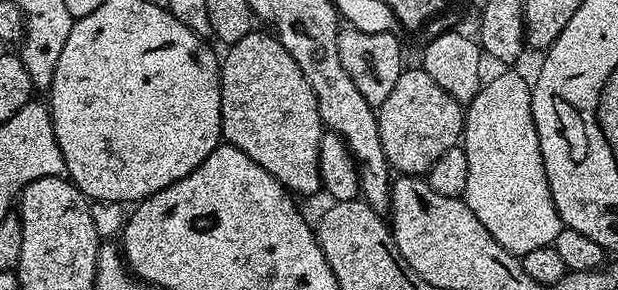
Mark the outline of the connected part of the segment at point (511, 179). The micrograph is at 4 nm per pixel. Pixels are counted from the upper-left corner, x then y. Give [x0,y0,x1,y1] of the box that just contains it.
[463,69,563,256]

